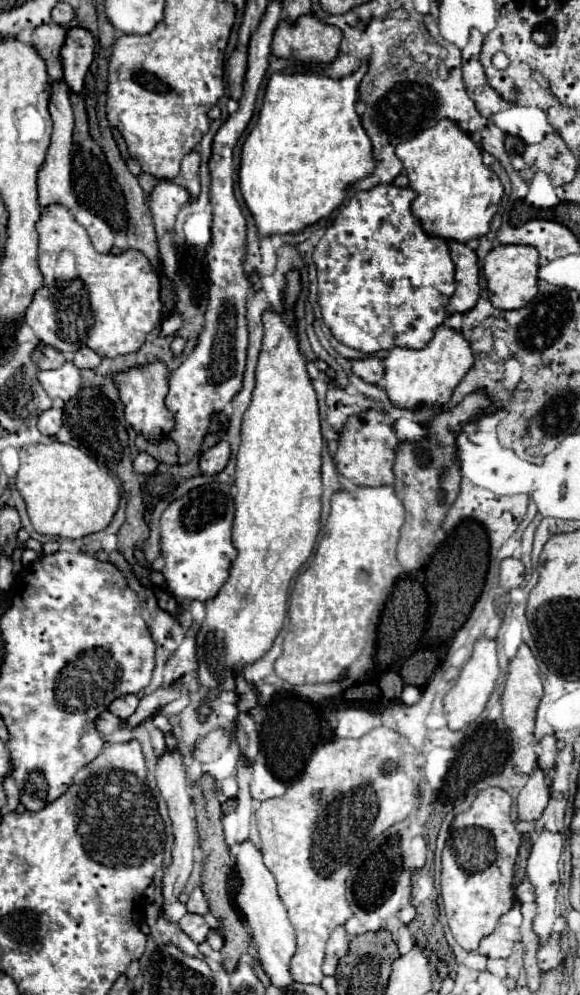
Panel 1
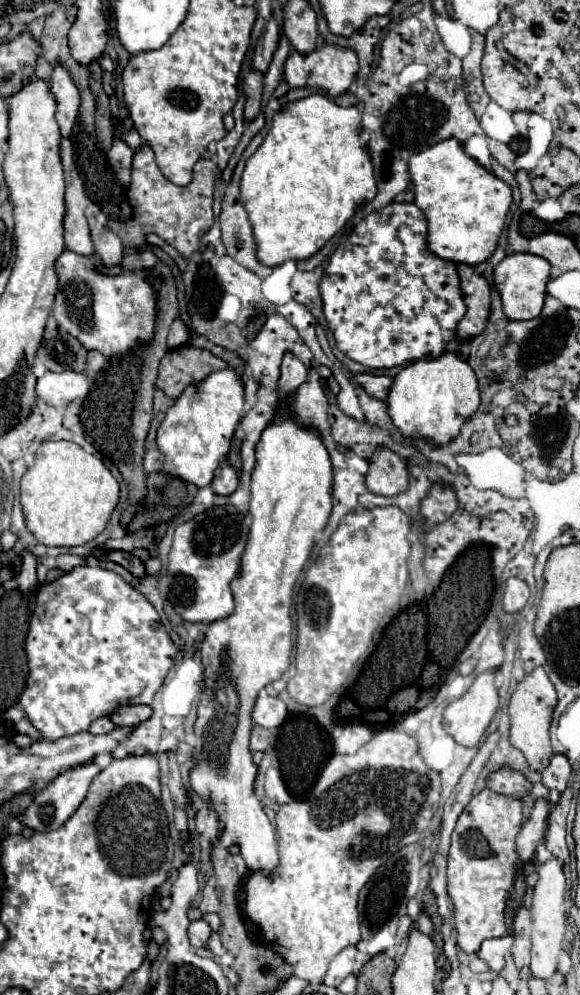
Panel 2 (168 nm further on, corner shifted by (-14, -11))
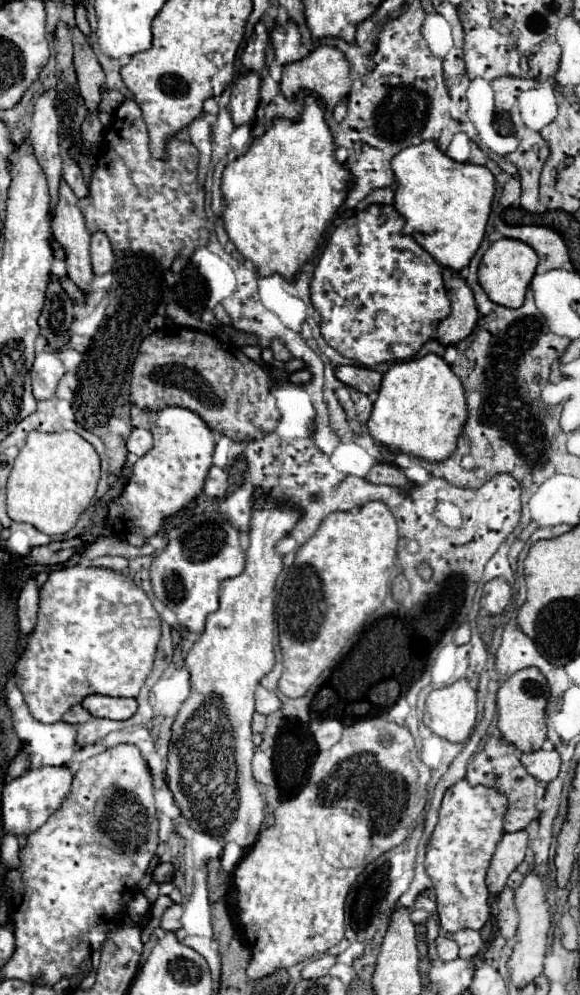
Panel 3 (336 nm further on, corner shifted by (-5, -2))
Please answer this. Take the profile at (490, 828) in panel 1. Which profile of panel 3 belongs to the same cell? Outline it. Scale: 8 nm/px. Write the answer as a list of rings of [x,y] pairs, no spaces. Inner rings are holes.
[[[465,779],[457,781],[443,795],[439,807],[439,819],[431,839],[427,843],[425,869],[433,881],[437,895],[439,925],[447,933],[459,929],[481,929],[489,919],[489,891],[485,885],[485,873],[489,869],[493,851],[503,837],[503,815],[507,811],[507,799],[491,787],[469,785]]]

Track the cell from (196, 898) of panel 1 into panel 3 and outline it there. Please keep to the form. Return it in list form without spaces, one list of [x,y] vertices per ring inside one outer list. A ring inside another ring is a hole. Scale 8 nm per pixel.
[[[159,895],[159,897],[151,903],[151,915],[153,915],[153,917],[159,917],[169,905],[173,905],[173,901],[171,901],[169,897],[165,897],[165,895]]]

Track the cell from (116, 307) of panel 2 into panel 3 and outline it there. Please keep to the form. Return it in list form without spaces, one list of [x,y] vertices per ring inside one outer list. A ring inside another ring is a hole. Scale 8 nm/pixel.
[[[69,277],[61,279],[61,285],[63,285],[63,289],[69,293],[69,297],[71,297],[73,301],[81,301],[81,299],[85,297],[85,293],[83,293],[75,283],[71,283],[71,279],[69,279]]]

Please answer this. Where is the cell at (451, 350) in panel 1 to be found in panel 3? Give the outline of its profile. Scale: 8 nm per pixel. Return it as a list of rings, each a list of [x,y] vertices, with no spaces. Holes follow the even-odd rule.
[[[439,355],[395,363],[381,381],[367,429],[373,441],[389,451],[401,451],[425,461],[445,461],[457,447],[467,419],[463,385]]]

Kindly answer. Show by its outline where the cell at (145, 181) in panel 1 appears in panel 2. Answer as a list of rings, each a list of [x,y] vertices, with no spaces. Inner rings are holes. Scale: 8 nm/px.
[[[144,146],[140,152],[134,154],[132,162],[132,182],[130,190],[126,192],[126,198],[122,200],[120,212],[124,214],[122,222],[108,220],[108,228],[122,240],[124,246],[130,248],[142,248],[146,244],[146,234],[154,232],[164,242],[174,246],[184,258],[190,258],[198,250],[200,236],[212,226],[212,198],[214,198],[214,182],[216,182],[218,166],[214,160],[200,158],[194,166],[194,176],[188,186],[172,186],[162,176],[154,162],[154,152]],[[172,202],[172,206],[170,206]]]

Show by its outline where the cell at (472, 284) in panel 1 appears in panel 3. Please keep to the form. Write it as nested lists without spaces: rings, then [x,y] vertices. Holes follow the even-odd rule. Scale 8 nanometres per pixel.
[[[443,269],[443,283],[451,301],[451,313],[439,323],[435,339],[447,347],[451,343],[463,341],[473,331],[477,323],[477,307],[469,285],[459,277],[459,273]]]

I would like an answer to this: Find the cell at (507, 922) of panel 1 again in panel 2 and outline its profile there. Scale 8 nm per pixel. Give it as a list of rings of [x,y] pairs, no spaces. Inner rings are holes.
[[[514,936],[484,940],[482,948],[478,950],[478,956],[490,966],[490,970],[500,972],[506,966],[506,958],[510,956],[512,944],[514,944]]]

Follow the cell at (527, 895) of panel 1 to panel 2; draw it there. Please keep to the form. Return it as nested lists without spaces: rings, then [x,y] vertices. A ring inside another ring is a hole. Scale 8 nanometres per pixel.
[[[538,798],[532,806],[532,814],[528,818],[528,822],[522,826],[520,834],[516,836],[516,850],[520,854],[520,862],[524,862],[524,874],[526,874],[526,882],[530,888],[536,886],[536,870],[532,866],[532,856],[536,852],[536,846],[544,840],[544,832],[546,832],[546,820],[550,814],[552,804],[544,798]]]

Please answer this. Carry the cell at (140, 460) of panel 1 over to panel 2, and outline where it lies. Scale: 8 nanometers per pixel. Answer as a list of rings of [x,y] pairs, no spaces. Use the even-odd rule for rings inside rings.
[[[148,450],[146,452],[146,456],[144,456],[144,472],[146,474],[160,472],[162,464],[164,464],[164,456],[158,450]]]

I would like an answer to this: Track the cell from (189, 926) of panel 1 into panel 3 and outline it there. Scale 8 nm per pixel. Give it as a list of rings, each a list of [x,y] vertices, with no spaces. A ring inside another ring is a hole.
[[[173,903],[171,907],[167,907],[165,913],[161,915],[161,927],[165,931],[177,931],[177,929],[181,929],[181,913],[183,913],[183,909],[177,903]]]

